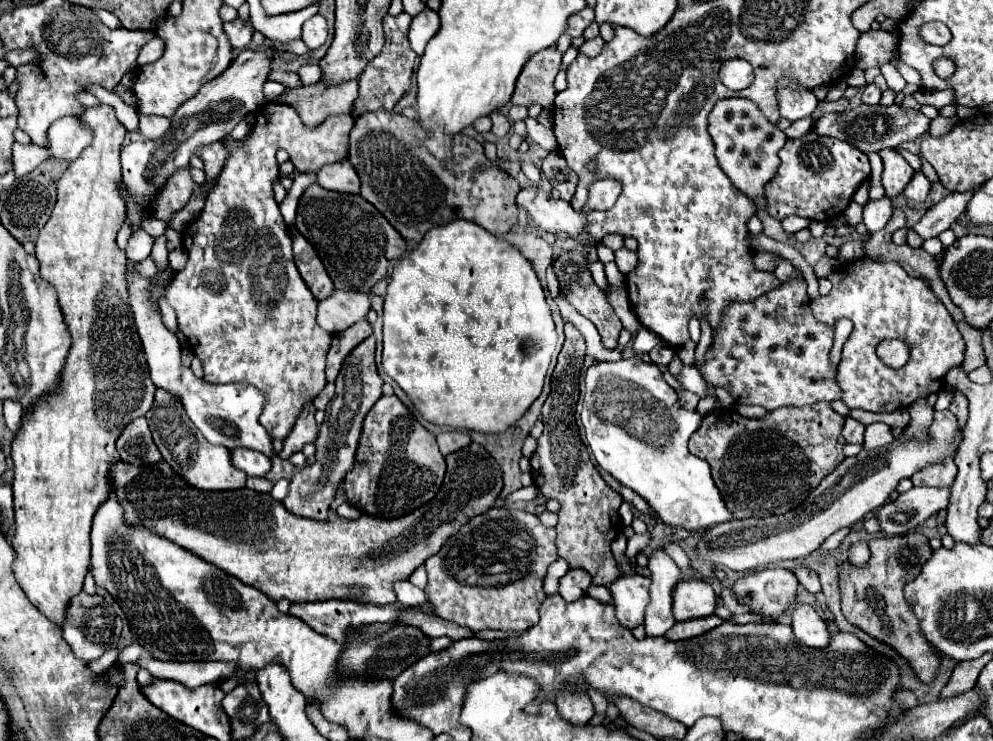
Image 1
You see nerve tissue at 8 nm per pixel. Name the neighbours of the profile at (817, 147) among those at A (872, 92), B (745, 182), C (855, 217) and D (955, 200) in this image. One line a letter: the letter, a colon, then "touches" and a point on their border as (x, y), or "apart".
A: apart
B: touches (774, 174)
C: touches (846, 207)
D: apart

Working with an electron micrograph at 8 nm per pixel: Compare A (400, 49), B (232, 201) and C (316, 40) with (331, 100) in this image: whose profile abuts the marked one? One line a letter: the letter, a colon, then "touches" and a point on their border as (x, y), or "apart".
A: touches (356, 96)
B: touches (303, 120)
C: apart

